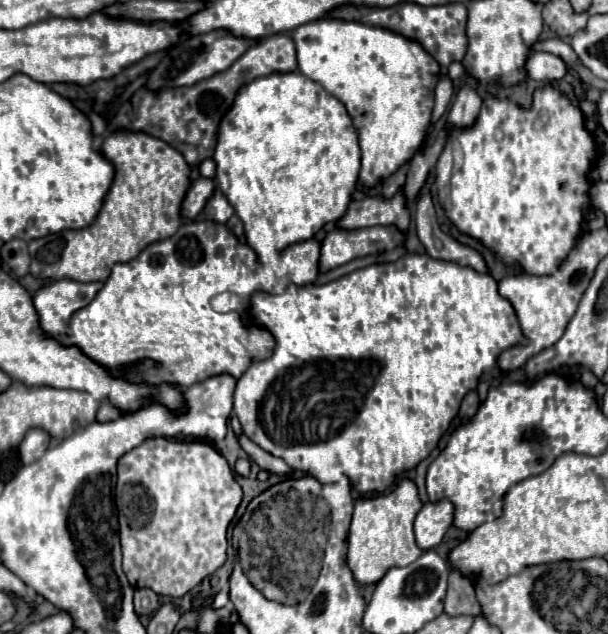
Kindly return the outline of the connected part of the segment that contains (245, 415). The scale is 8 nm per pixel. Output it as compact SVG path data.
M407 253L405 257L399 257L393 263L369 265L369 267L353 271L351 275L343 275L341 279L335 279L323 285L315 285L315 283L303 285L303 287L289 285L287 291L281 295L255 293L247 315L253 317L253 323L269 329L277 345L269 359L251 363L251 367L241 375L237 383L235 415L243 427L243 433L251 437L251 441L257 443L261 449L265 449L267 453L285 459L289 467L305 471L307 475L315 477L319 483L323 485L335 483L341 477L347 477L351 487L359 493L383 493L387 487L395 483L399 475L417 467L439 445L439 439L451 427L451 421L459 413L459 405L463 397L471 389L477 389L479 377L495 367L499 353L513 345L527 343L519 327L513 305L505 297L499 295L497 281L491 275L477 273L475 269L461 267L459 263L453 263L453 261L433 259L427 253L423 255Z

